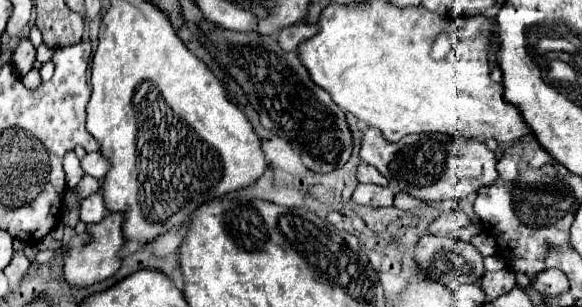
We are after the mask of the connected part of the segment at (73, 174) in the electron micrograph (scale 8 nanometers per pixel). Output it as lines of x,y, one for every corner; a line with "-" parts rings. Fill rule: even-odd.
73,151
65,153
65,157
63,157
63,169
65,169
65,175
67,175
67,187
73,189
79,183
79,179
83,177
83,169
81,169
79,159
77,159
77,155

